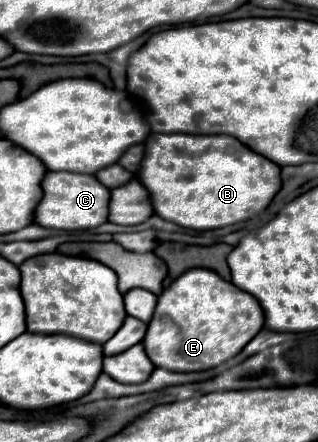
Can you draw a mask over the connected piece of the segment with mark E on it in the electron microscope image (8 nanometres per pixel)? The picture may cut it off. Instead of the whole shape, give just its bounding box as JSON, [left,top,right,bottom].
[143,268,263,372]

